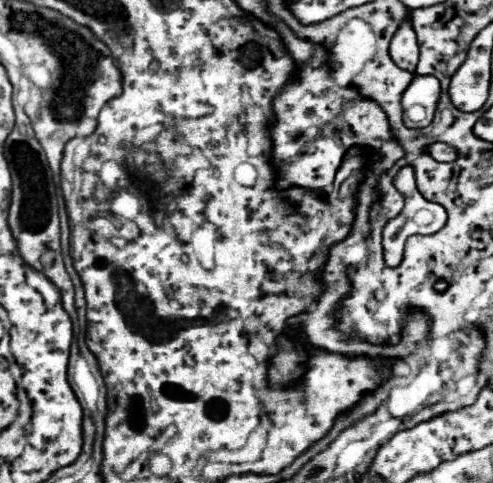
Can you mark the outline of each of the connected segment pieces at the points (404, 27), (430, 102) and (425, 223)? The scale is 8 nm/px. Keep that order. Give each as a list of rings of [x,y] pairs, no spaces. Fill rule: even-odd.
[[[403,22],[399,27],[399,32],[393,36],[390,42],[389,54],[395,64],[401,64],[405,70],[413,70],[419,60],[419,46],[415,32],[411,30],[409,22]]]
[[[417,76],[403,94],[403,122],[407,128],[429,126],[439,104],[439,80]]]
[[[401,168],[401,172],[397,174],[395,178],[395,186],[397,190],[405,196],[405,208],[403,212],[389,220],[385,230],[383,230],[383,248],[385,248],[385,264],[387,266],[397,266],[403,258],[403,246],[405,246],[405,240],[411,236],[411,234],[435,234],[437,230],[441,230],[447,222],[447,214],[445,214],[445,208],[439,206],[439,204],[433,204],[433,202],[427,202],[423,196],[419,196],[415,192],[415,176],[413,176],[413,170],[411,168]]]

